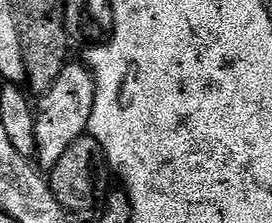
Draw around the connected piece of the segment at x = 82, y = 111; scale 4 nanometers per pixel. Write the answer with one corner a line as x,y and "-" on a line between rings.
69,62
61,70
49,91
42,93
34,105
35,121
37,122
37,150
34,159
38,167
50,170
61,162
65,150
77,142
87,132
89,118
95,105
95,76
86,63

